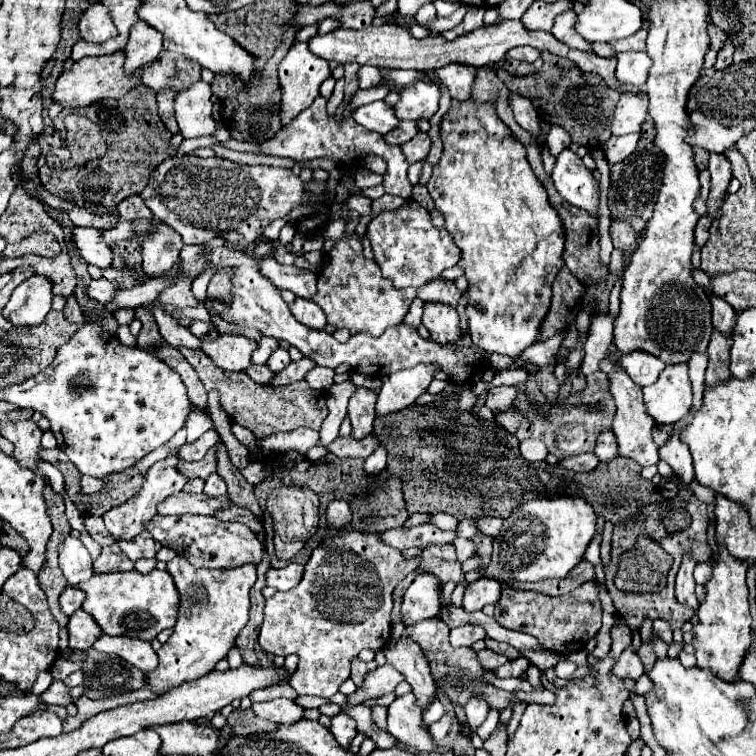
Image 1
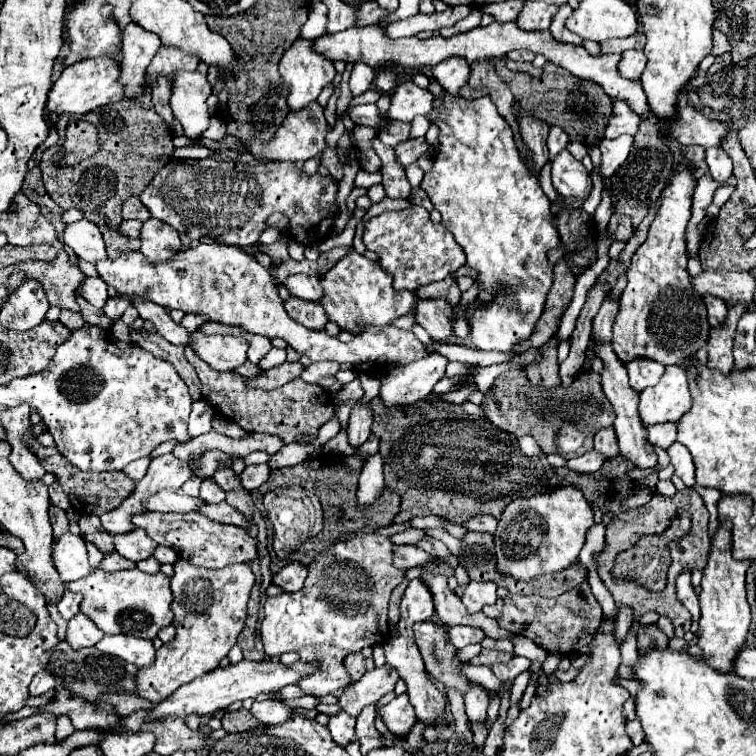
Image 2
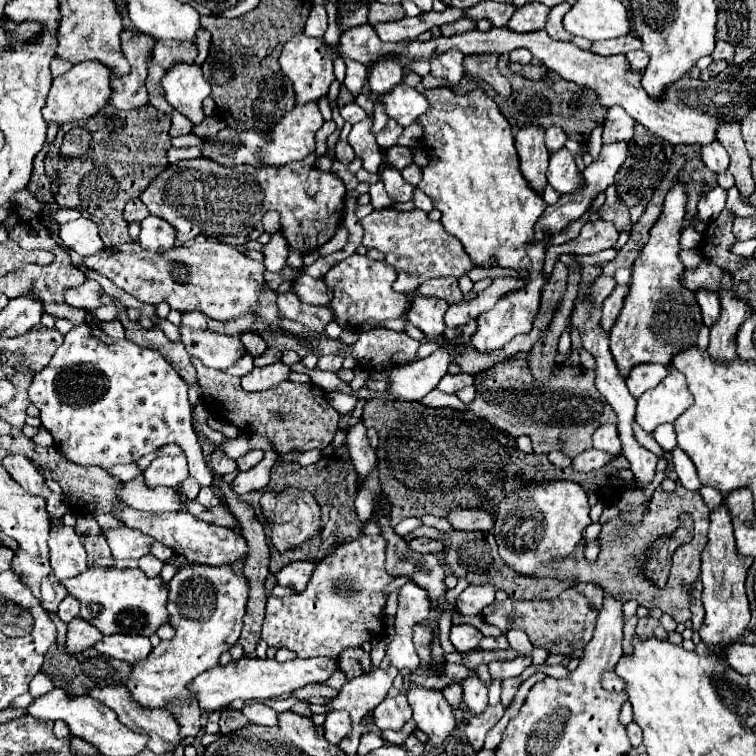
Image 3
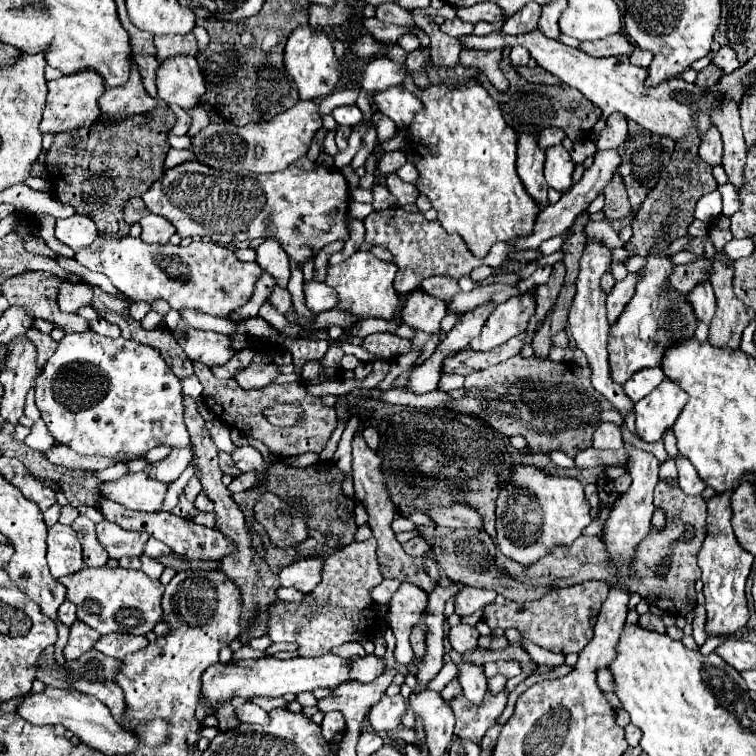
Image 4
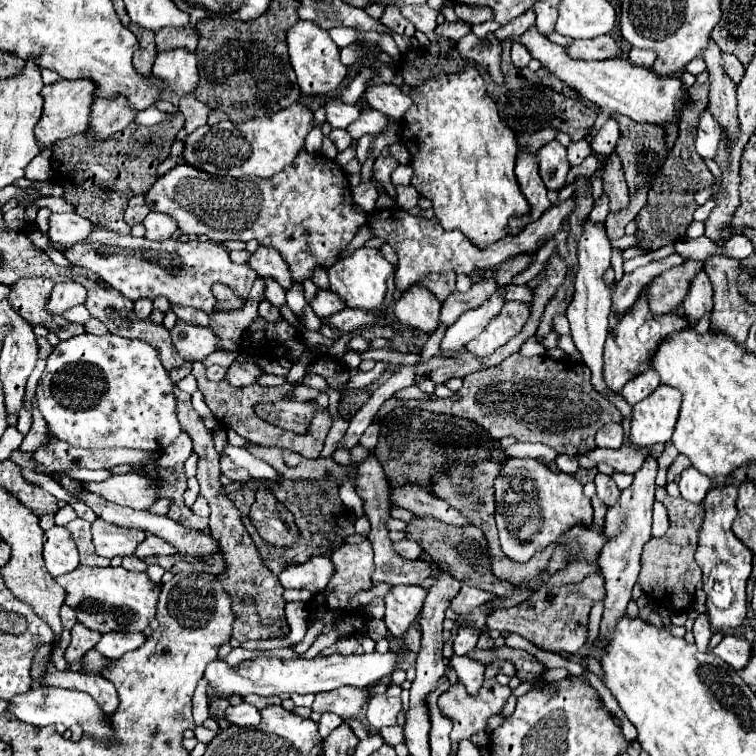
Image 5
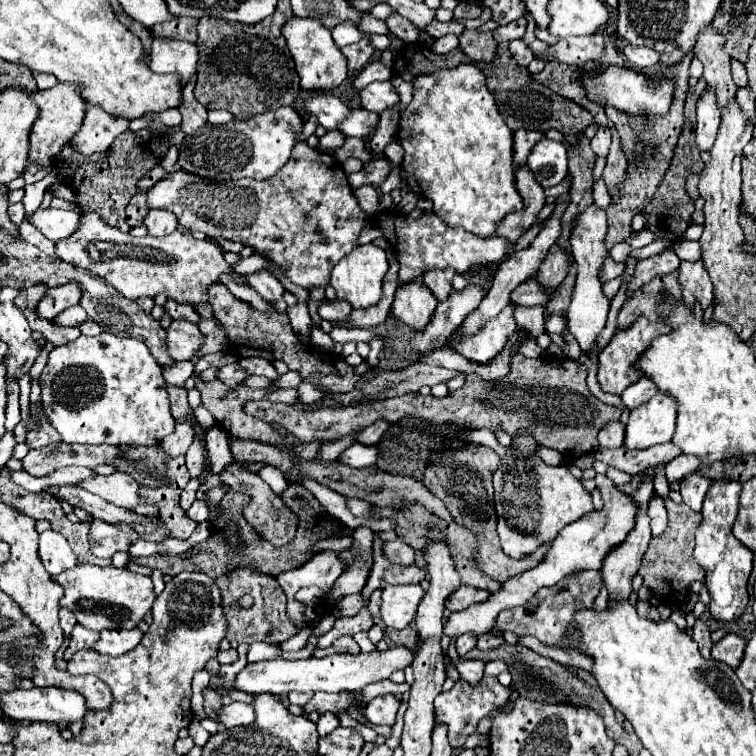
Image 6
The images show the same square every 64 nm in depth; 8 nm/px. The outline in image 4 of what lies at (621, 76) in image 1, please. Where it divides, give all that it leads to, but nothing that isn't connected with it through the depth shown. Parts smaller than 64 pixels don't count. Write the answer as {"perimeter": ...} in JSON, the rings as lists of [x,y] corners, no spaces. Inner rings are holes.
{"perimeter":[[[634,48],[634,52],[630,54],[630,62],[634,66],[642,66],[642,68],[648,68],[650,62],[652,62],[652,58],[654,58],[654,54],[650,54],[646,50],[640,50],[640,48]]]}

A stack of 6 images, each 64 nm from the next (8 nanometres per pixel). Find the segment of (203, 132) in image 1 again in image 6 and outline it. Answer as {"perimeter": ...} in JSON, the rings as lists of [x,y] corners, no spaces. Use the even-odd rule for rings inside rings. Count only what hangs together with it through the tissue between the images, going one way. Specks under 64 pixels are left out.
{"perimeter":[[[148,28],[152,36],[150,46],[150,70],[156,74],[180,74],[182,84],[196,74],[198,50],[196,44],[182,42],[182,40],[164,40],[154,36],[152,28]]]}

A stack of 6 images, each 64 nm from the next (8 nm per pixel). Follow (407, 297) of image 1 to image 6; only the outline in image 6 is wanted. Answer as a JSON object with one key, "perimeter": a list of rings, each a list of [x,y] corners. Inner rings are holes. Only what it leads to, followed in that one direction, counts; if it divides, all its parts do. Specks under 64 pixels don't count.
{"perimeter":[[[364,244],[354,248],[346,258],[342,258],[330,276],[330,284],[334,286],[338,300],[350,302],[354,308],[368,308],[374,306],[382,296],[382,278],[388,272],[388,260],[382,248],[376,244]]]}

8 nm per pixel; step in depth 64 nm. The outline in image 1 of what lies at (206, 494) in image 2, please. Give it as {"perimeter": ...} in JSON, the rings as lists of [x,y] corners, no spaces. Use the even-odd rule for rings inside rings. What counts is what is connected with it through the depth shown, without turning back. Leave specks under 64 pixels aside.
{"perimeter":[[[212,474],[212,476],[206,478],[206,484],[204,484],[202,492],[212,496],[212,498],[220,498],[220,496],[226,496],[226,484],[218,474]]]}

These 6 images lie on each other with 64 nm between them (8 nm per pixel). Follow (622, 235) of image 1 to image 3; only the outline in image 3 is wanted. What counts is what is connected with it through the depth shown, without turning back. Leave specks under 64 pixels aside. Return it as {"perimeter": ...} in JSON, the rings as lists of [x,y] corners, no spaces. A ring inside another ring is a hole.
{"perimeter":[[[608,186],[608,190],[606,190],[604,194],[606,194],[606,202],[604,202],[604,206],[598,210],[600,218],[612,222],[620,232],[630,232],[630,228],[632,228],[630,214],[628,214],[628,210],[626,210],[626,204],[618,198],[616,186]]]}

